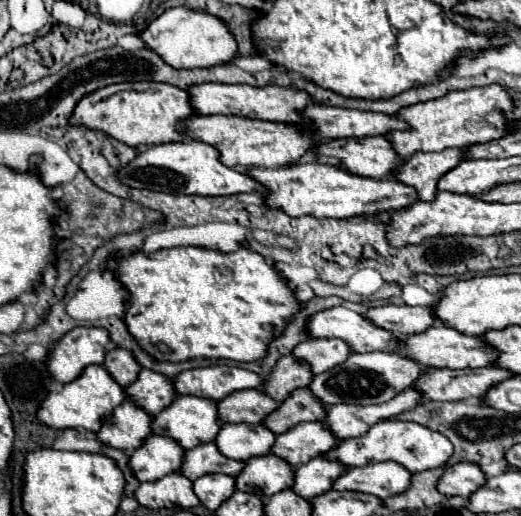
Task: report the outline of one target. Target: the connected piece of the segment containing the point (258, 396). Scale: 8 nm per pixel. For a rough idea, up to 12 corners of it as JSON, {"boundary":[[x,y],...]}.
{"boundary":[[238,390],[218,402],[218,418],[260,424],[278,402],[260,390]]}

